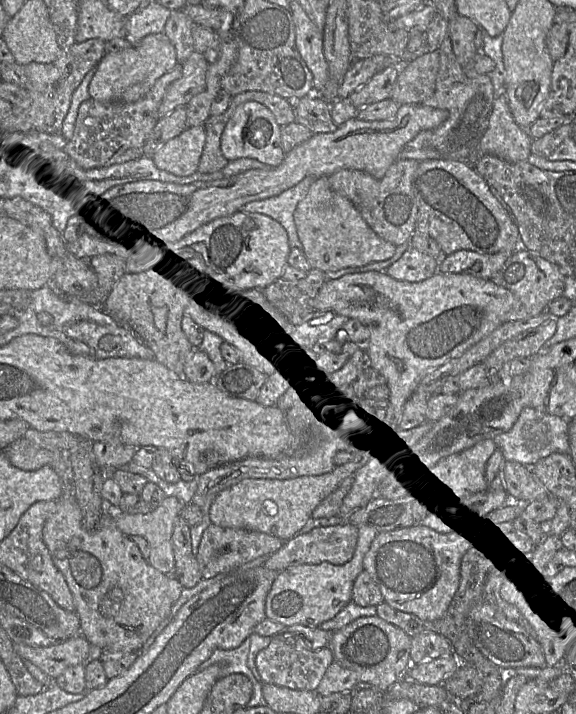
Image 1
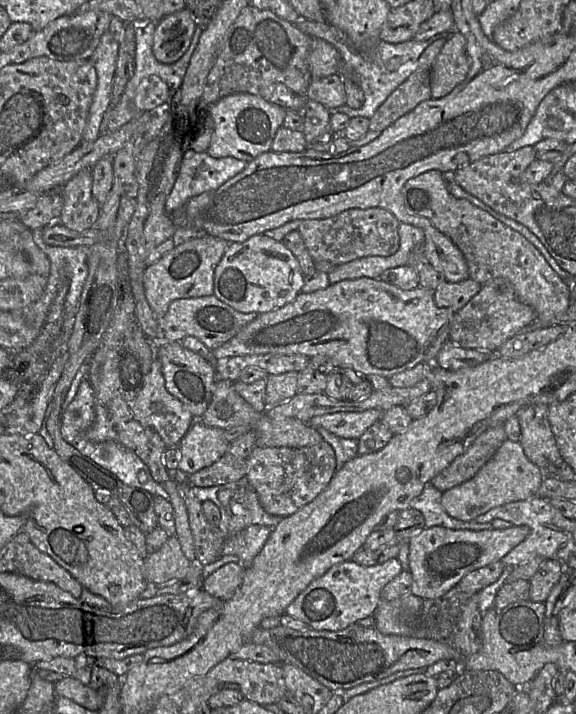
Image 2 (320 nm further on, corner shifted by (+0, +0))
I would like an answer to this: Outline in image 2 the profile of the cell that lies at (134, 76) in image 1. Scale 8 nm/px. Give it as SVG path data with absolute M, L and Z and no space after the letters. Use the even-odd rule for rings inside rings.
M188 8L158 20L152 46L156 59L165 64L178 61L189 49L199 24L199 20Z

